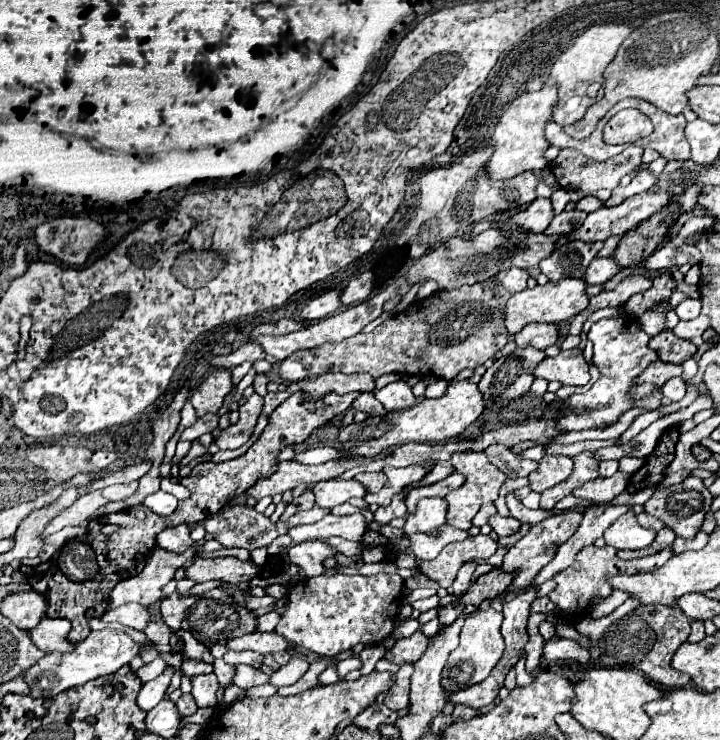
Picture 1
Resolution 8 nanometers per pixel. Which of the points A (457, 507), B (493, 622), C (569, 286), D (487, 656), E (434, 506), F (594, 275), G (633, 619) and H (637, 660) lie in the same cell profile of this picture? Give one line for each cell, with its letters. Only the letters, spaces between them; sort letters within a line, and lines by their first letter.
A
B D
C
E
F
G H

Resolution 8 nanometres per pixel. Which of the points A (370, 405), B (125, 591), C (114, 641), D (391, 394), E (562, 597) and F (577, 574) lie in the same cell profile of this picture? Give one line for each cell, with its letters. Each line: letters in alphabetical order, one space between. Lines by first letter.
A
B
C
D
E F

